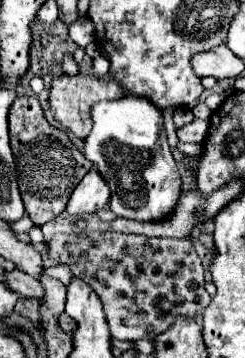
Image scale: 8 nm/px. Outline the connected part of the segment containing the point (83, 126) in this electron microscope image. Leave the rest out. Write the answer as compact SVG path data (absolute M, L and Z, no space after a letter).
M61 74L61 76L53 78L49 102L51 102L51 110L53 110L55 118L65 128L69 128L77 138L85 140L89 136L91 128L93 128L93 120L91 120L93 104L97 104L101 100L107 100L107 98L123 98L123 96L125 96L123 88L115 80L107 80L107 76L99 78L99 76L93 76L93 74L89 74L89 76L83 76L83 74L67 76L67 74Z

